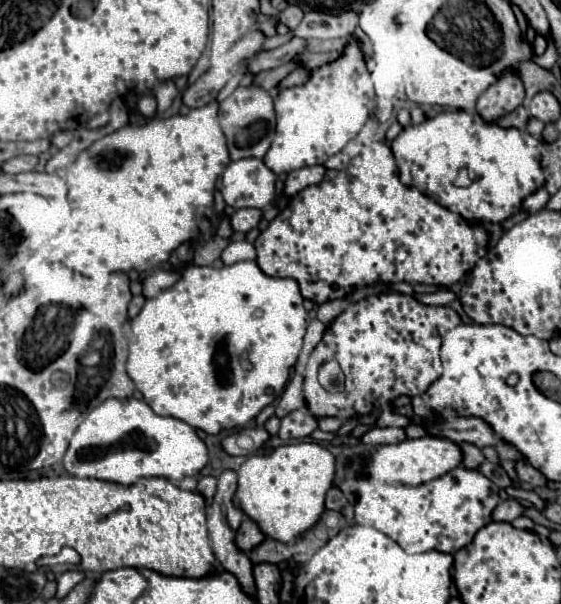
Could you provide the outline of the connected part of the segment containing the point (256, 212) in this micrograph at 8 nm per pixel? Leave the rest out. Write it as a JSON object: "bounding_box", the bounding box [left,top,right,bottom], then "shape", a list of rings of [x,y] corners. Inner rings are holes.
{"bounding_box":[230,209,262,231],"shape":[[[238,209],[232,217],[230,217],[230,227],[232,231],[250,231],[258,225],[258,221],[262,219],[262,211],[260,209]]]}

